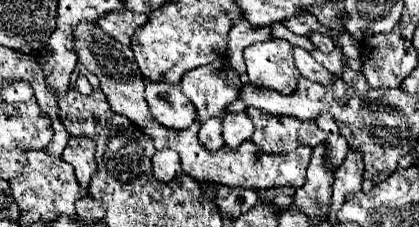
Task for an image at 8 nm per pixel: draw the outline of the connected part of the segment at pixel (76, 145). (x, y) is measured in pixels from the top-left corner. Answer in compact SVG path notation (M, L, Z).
M71 137L63 151L63 159L75 167L77 183L87 189L89 179L93 179L93 171L97 171L93 141L87 137Z

